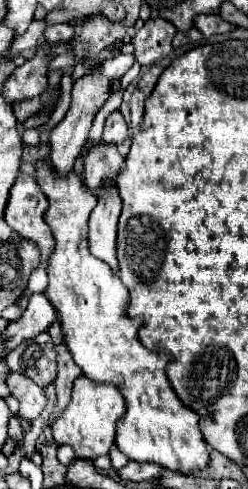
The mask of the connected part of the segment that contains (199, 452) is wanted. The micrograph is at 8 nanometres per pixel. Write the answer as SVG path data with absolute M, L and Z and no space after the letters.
M37 161L39 187L49 199L45 221L53 231L55 247L47 261L49 285L45 297L61 317L63 343L69 347L75 363L91 381L113 383L125 397L125 417L117 421L115 445L133 461L153 461L171 471L189 473L203 469L209 463L209 449L199 431L199 419L193 409L173 393L165 367L169 357L165 353L147 351L137 337L141 321L127 315L127 287L111 271L109 265L93 257L87 249L87 219L97 203L97 197L83 185L73 171L65 181L53 177L49 161Z

